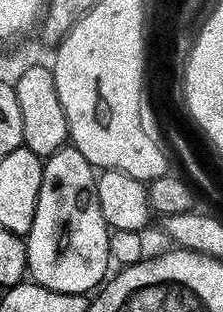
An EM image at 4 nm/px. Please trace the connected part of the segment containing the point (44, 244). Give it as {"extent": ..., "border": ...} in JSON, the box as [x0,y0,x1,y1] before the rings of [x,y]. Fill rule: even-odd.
{"extent":[25,148,112,294],"border":[[[73,148],[59,150],[54,156],[44,161],[41,192],[37,196],[33,224],[25,236],[27,239],[27,272],[30,281],[41,284],[53,292],[87,294],[94,291],[108,277],[107,266],[112,265],[109,252],[111,230],[101,212],[101,204],[97,200],[96,177],[96,167],[91,166],[89,160],[85,160],[85,156],[81,156],[81,152]]]}

